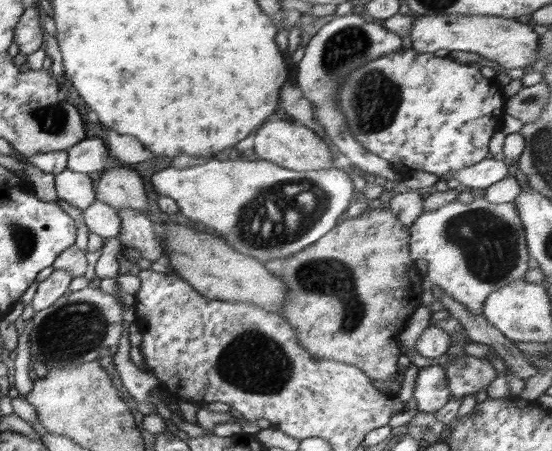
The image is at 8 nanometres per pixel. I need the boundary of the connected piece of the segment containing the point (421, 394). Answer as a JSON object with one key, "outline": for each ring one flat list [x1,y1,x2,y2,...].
{"outline":[[432,365,420,369,412,397,412,401,418,404,418,412,434,413,444,408,452,398,448,390,445,367,446,365]]}

